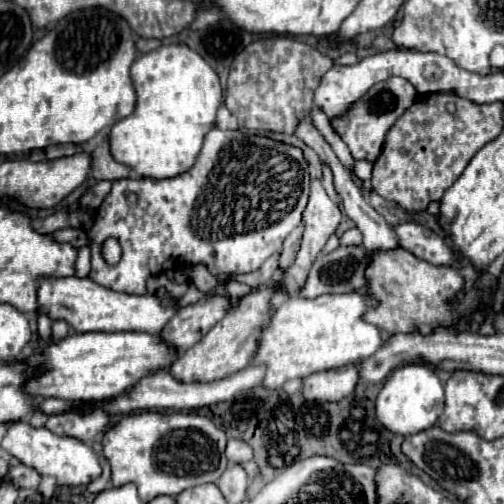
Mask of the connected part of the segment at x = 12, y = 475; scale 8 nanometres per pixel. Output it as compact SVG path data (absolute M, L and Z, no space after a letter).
M27 465L11 467L7 473L7 479L11 479L19 489L37 489L41 483L41 475Z

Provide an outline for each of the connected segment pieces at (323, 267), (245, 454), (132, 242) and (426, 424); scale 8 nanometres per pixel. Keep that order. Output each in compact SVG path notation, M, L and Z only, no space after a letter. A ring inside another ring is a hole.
M363 245L339 247L327 255L321 255L313 263L305 291L301 297L313 299L325 293L349 293L365 289L367 267L373 261L373 255Z
M229 439L227 441L227 457L231 463L241 463L241 461L247 461L251 459L251 449L247 443L239 441L239 439Z
M213 127L209 131L209 135L205 137L205 143L203 143L203 149L197 157L197 163L173 177L173 179L163 179L163 181L157 181L157 179L119 179L113 183L113 189L111 193L105 197L105 201L101 203L99 211L97 211L97 217L95 217L95 225L89 229L89 237L91 237L91 273L89 277L103 285L103 287L109 287L109 289L115 289L115 291L125 291L125 293L135 293L135 295L141 295L145 293L145 281L151 277L151 275L159 275L167 269L181 269L185 265L197 265L197 263L205 263L207 269L217 277L217 279L223 279L227 281L227 277L231 273L251 273L255 269L259 269L263 265L263 261L275 253L275 251L281 251L281 245L283 245L283 239L301 223L301 213L307 205L307 195L309 195L309 171L307 171L307 161L303 157L303 151L295 145L287 145L287 143L281 143L281 141L273 141L269 137L261 137L261 135L247 135L243 131L223 131L219 127ZM109 237L115 237L119 243L121 243L121 249L123 249L123 257L119 261L119 265L109 265L103 255L101 255L101 247L105 243L105 239Z
M427 363L401 365L385 379L385 385L375 401L375 409L377 419L393 433L413 435L417 431L425 431L437 423L443 411L443 383Z

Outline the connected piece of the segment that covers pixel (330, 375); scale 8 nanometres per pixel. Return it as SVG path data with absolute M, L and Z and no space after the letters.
M357 365L337 371L321 371L303 379L303 395L309 401L341 401L351 395L361 381Z

